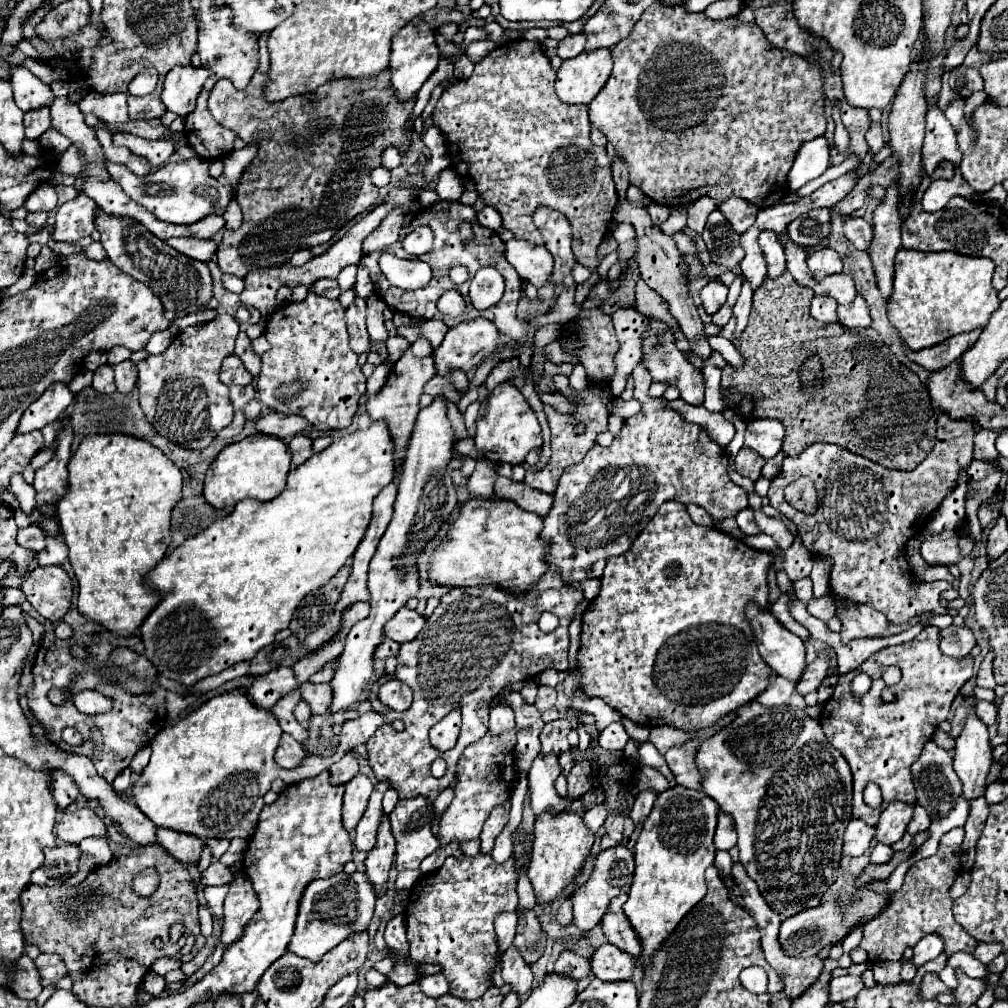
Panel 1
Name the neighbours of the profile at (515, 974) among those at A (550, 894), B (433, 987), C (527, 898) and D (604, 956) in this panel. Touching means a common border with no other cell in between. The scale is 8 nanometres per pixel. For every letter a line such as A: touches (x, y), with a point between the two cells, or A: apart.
A: apart
B: apart
C: apart
D: apart

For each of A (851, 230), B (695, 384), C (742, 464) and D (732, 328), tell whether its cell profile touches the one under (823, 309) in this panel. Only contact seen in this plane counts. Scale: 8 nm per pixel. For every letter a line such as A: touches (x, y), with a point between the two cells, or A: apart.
A: apart
B: apart
C: apart
D: apart

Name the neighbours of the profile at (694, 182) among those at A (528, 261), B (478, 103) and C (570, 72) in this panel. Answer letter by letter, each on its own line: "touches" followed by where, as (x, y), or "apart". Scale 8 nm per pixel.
A: apart
B: touches (588, 115)
C: touches (607, 78)

